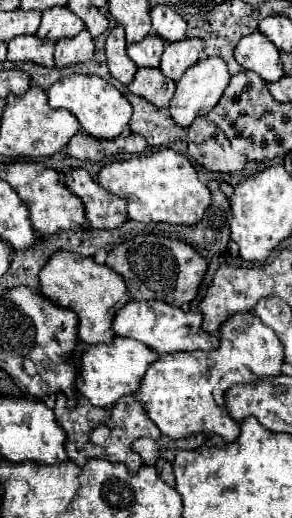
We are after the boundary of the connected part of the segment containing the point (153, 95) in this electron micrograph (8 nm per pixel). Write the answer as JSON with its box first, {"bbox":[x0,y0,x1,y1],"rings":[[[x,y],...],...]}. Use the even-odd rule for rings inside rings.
{"bbox":[128,68,174,108],"rings":[[[138,68],[132,84],[128,84],[128,88],[138,94],[144,96],[148,102],[152,102],[158,108],[168,106],[172,94],[174,94],[174,80],[166,78],[160,68]]]}

